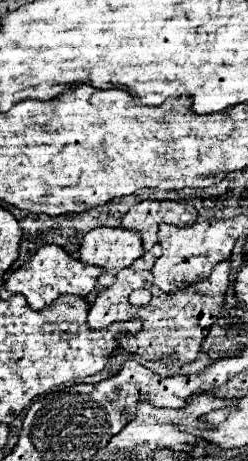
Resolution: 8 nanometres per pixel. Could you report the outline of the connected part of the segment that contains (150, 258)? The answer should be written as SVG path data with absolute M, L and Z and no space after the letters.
M144 252L144 254L132 264L132 268L134 268L134 270L152 270L154 262L156 262L156 256L154 256L152 252Z

